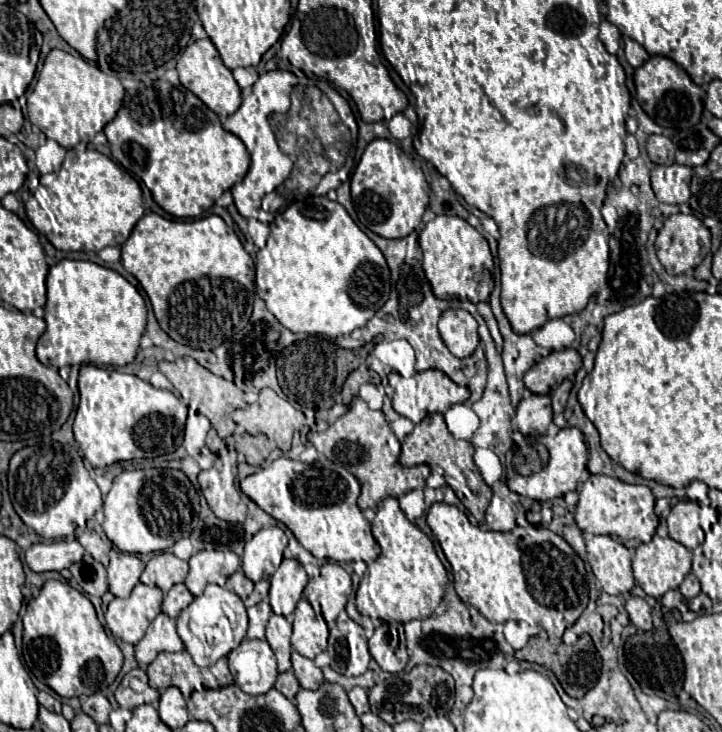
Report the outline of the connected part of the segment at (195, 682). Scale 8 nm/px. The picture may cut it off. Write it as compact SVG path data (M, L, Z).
M186 651L158 653L158 657L146 667L146 673L154 689L164 691L166 687L174 685L182 691L186 699L198 687L218 689L232 683L226 659L220 659L218 663L202 669L192 661L192 657Z

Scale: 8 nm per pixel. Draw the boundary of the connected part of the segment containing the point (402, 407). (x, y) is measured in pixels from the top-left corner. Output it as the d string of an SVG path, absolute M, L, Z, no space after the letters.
M398 375L398 379L392 383L392 405L394 405L394 411L408 417L412 423L420 423L426 413L418 407L416 403L416 381L414 377L410 379L404 379Z

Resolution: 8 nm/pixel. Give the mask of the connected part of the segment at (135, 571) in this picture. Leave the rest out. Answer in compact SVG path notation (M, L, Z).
M112 549L110 565L108 565L110 593L114 593L116 597L128 597L134 585L140 581L142 571L144 571L144 563L136 555Z

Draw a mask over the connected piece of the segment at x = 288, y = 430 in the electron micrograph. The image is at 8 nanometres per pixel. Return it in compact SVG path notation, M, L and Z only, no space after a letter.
M270 388L258 391L257 400L246 408L236 411L240 415L238 423L244 425L250 435L264 433L268 439L276 441L284 453L288 453L294 431L305 424L304 413Z

